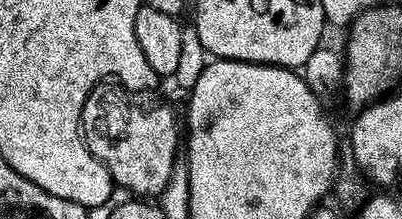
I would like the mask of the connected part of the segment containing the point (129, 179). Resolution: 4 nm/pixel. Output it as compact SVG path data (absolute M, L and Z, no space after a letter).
M100 87L91 89L86 100L79 106L78 121L80 117L80 129L84 132L85 142L83 141L83 144L95 160L104 164L104 169L108 172L109 178L111 178L117 186L120 184L122 188L129 189L129 191L132 192L129 194L135 195L140 199L155 198L155 193L160 193L167 187L168 180L172 177L172 168L176 165L176 113L168 105L131 105L131 103L124 97L107 97L107 95L103 93L102 89L103 88Z

